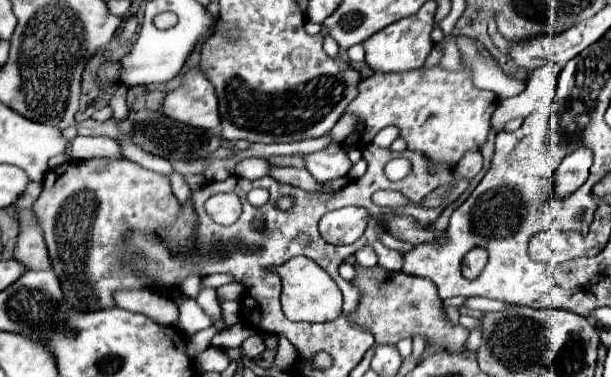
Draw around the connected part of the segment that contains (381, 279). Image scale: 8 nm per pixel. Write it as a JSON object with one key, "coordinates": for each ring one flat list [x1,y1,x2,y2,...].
{"coordinates":[[355,263,355,279,351,281,359,291,359,307,351,313,353,325,371,331,377,345,395,345,401,339,413,339,423,337,429,351,453,351,461,353,465,351,465,343,469,337,469,331,461,325,453,325,443,309,443,301,437,295,437,287,433,281,407,275,403,271,387,271,379,265,365,269]]}

